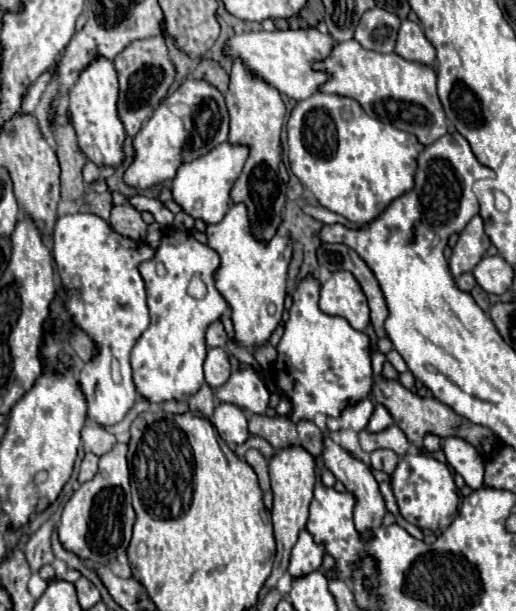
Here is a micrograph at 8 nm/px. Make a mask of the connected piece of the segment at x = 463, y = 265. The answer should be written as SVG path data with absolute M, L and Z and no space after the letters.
M474 216L466 228L460 232L456 246L452 248L452 256L448 260L452 276L458 278L464 272L470 272L486 254L490 240L484 232L484 224L480 216Z

